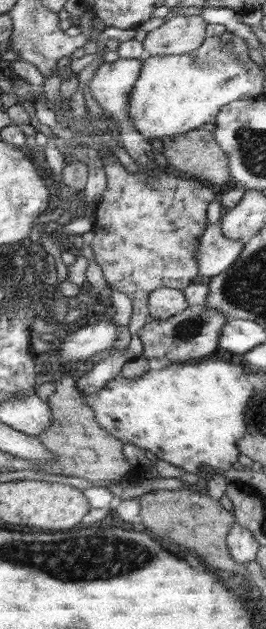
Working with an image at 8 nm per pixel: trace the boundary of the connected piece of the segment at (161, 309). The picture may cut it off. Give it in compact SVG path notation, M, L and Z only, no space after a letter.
M160 288L151 292L148 300L148 310L154 320L171 319L188 307L189 302L182 289Z

